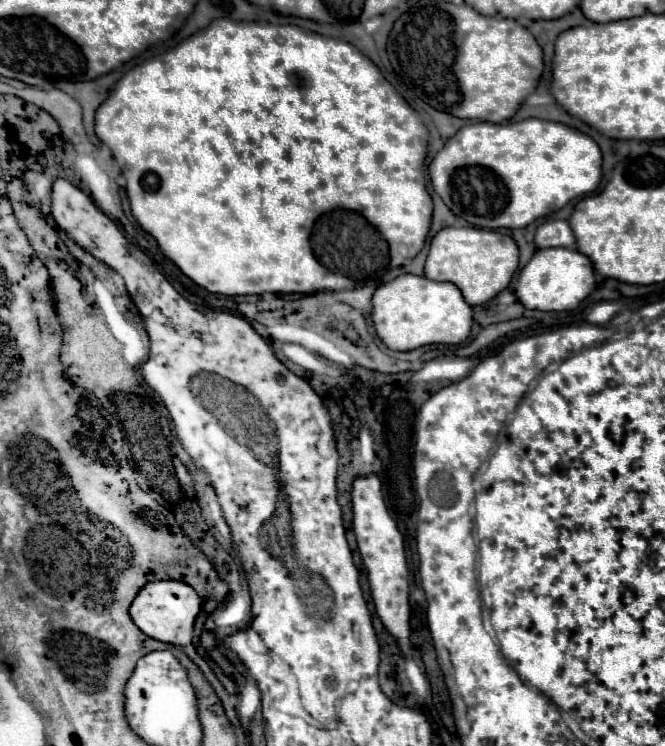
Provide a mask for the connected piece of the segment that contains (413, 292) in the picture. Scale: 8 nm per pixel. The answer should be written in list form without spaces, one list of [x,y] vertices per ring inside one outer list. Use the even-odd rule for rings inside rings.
[[[399,275],[373,295],[373,325],[381,341],[393,351],[411,351],[423,345],[459,345],[467,341],[473,309],[453,283],[437,283],[419,275]]]

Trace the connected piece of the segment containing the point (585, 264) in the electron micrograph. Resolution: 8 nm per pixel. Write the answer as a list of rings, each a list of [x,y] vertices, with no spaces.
[[[551,247],[551,249],[537,249],[531,261],[519,273],[515,295],[527,309],[537,311],[573,311],[581,305],[583,299],[591,295],[595,289],[595,269],[587,255],[565,249],[565,247]]]

